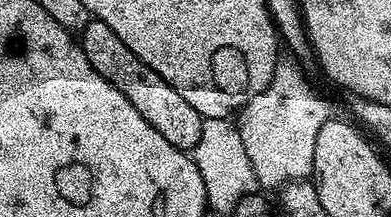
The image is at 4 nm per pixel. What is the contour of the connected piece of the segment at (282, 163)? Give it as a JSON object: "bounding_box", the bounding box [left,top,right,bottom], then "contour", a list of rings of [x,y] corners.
{"bounding_box":[238,62,330,189],"contour":[[[277,62],[270,85],[238,112],[242,146],[246,148],[246,157],[250,157],[254,177],[261,188],[280,189],[286,183],[304,181],[311,176],[314,141],[318,141],[320,126],[330,118],[327,101],[308,84],[308,75],[300,63],[289,62]]]}

